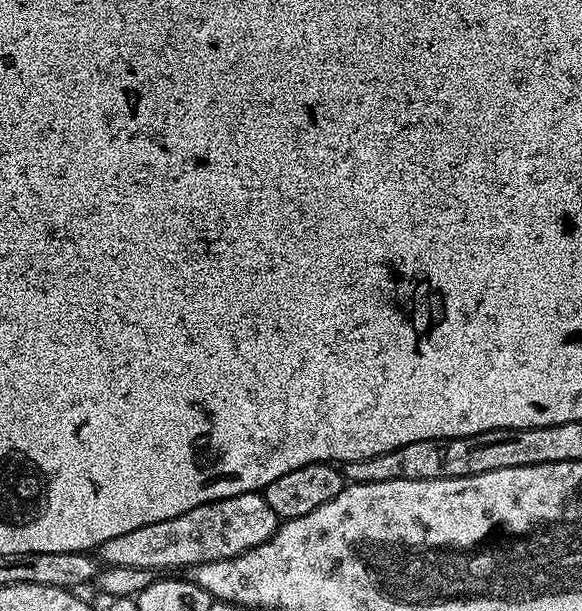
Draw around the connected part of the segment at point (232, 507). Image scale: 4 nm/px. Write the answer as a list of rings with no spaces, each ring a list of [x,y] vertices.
[[[251,491],[250,493],[242,493],[238,497],[230,497],[229,499],[219,499],[213,503],[207,503],[206,505],[198,505],[198,509],[190,509],[190,513],[182,513],[178,517],[172,517],[170,521],[156,521],[150,525],[144,525],[142,529],[134,529],[131,533],[124,533],[122,537],[112,537],[110,541],[106,541],[98,549],[98,559],[105,568],[121,567],[122,569],[146,569],[153,573],[180,573],[185,569],[191,569],[198,567],[203,563],[210,563],[214,561],[226,561],[227,559],[234,559],[239,555],[242,555],[254,549],[258,545],[262,545],[271,535],[276,534],[276,528],[278,526],[278,520],[274,509],[270,509],[270,505],[266,505],[263,494]]]

